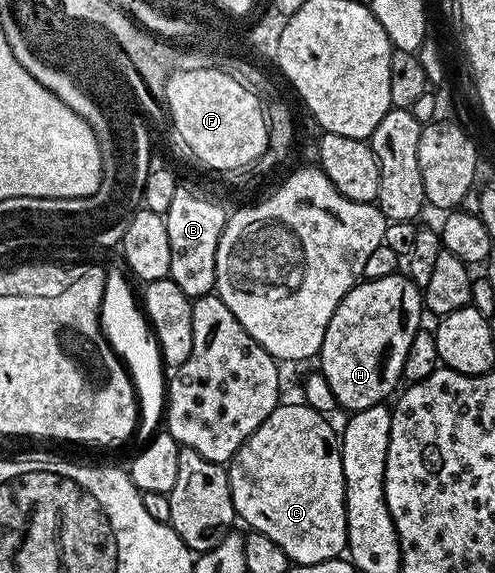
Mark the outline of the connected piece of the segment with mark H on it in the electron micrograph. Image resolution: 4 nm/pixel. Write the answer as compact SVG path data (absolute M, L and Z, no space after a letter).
M395 272L383 279L362 280L354 284L353 290L339 303L335 315L331 315L319 354L319 372L326 377L342 410L365 409L380 405L386 400L384 397L396 387L397 381L402 380L401 372L407 351L411 351L411 343L422 328L421 313L423 314L422 290L408 275Z

